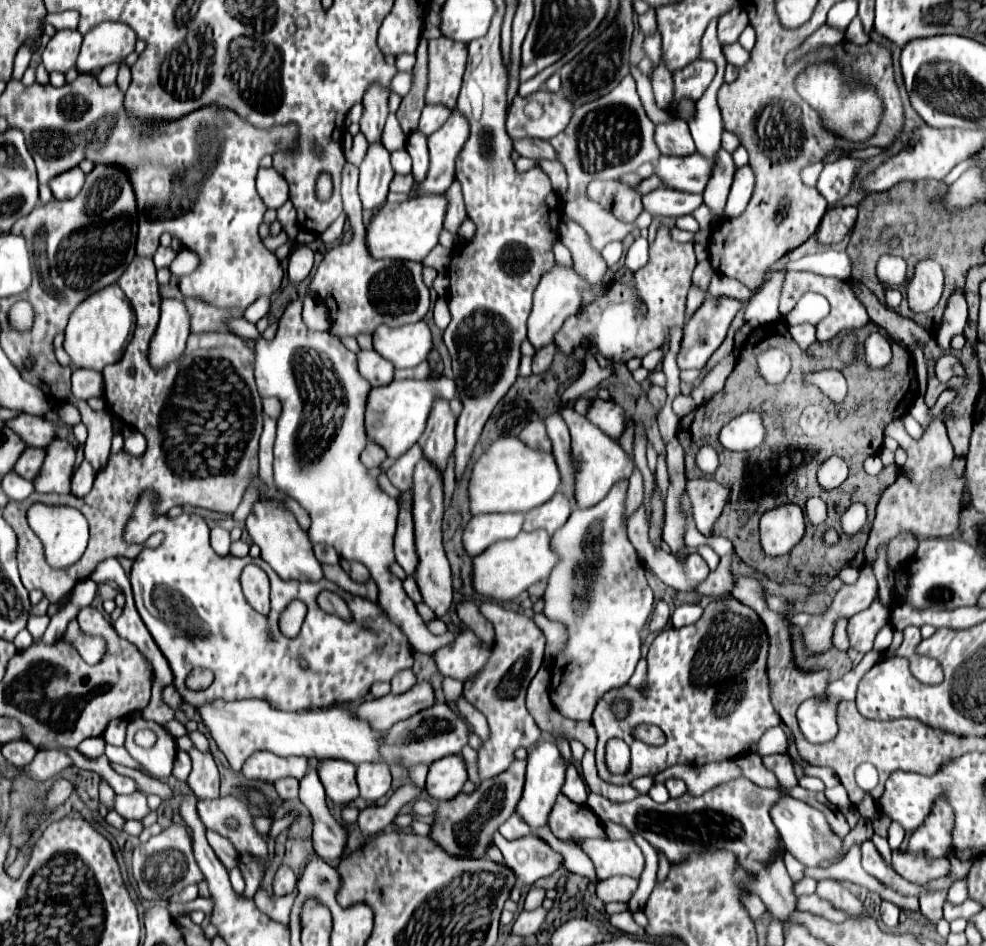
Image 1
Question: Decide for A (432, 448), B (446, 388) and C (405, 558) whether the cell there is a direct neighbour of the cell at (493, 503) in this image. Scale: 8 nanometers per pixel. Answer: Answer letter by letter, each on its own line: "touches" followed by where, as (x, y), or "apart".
A: apart
B: apart
C: apart

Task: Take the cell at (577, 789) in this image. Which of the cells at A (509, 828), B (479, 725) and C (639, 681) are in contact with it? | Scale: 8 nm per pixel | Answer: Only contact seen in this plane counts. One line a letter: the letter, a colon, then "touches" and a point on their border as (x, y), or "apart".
A: apart
B: apart
C: apart

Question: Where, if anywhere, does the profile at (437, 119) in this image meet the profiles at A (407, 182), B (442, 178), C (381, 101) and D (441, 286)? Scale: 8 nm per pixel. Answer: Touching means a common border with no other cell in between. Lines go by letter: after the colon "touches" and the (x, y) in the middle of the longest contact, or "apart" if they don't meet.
A: apart
B: touches (442, 125)
C: apart
D: apart

